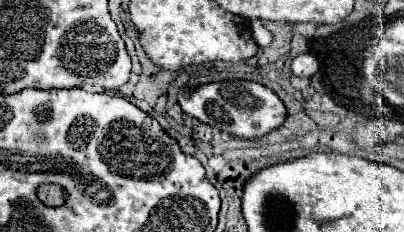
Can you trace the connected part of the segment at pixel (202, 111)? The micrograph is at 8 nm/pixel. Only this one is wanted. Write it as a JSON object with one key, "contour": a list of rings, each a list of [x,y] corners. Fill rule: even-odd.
{"contour":[[[219,81],[199,85],[197,89],[181,89],[177,101],[183,113],[241,139],[263,137],[265,133],[277,129],[287,117],[281,99],[269,87],[255,81]]]}

